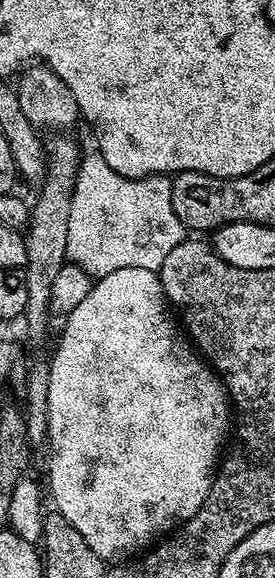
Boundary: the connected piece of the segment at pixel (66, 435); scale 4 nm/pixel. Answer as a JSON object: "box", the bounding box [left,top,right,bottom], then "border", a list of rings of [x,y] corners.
{"box":[46,267,232,561],"border":[[[139,267],[116,269],[116,273],[108,273],[107,275],[101,276],[101,278],[95,282],[94,288],[88,293],[88,297],[84,297],[84,301],[80,301],[80,305],[76,305],[76,309],[72,309],[72,313],[65,316],[63,323],[66,324],[62,327],[62,336],[58,339],[58,348],[55,349],[54,356],[50,355],[48,359],[50,362],[50,380],[48,381],[48,429],[46,430],[48,436],[48,452],[50,451],[50,491],[48,487],[48,495],[49,498],[50,495],[54,498],[53,510],[57,512],[57,514],[65,517],[68,521],[68,525],[72,525],[72,529],[76,529],[76,533],[80,533],[80,537],[84,537],[84,541],[88,541],[88,549],[92,549],[92,553],[96,553],[96,557],[100,557],[103,561],[122,561],[127,557],[134,557],[139,553],[145,552],[147,548],[157,544],[163,536],[181,527],[183,523],[188,522],[189,519],[198,512],[200,505],[204,505],[204,497],[208,497],[208,489],[212,489],[216,468],[223,458],[224,448],[227,446],[228,436],[232,431],[232,400],[226,390],[226,384],[222,382],[218,372],[214,370],[213,366],[195,350],[191,340],[184,334],[183,328],[176,322],[175,316],[173,314],[170,316],[169,313],[166,312],[166,307],[168,308],[168,300],[162,288],[159,272],[140,269]]]}

